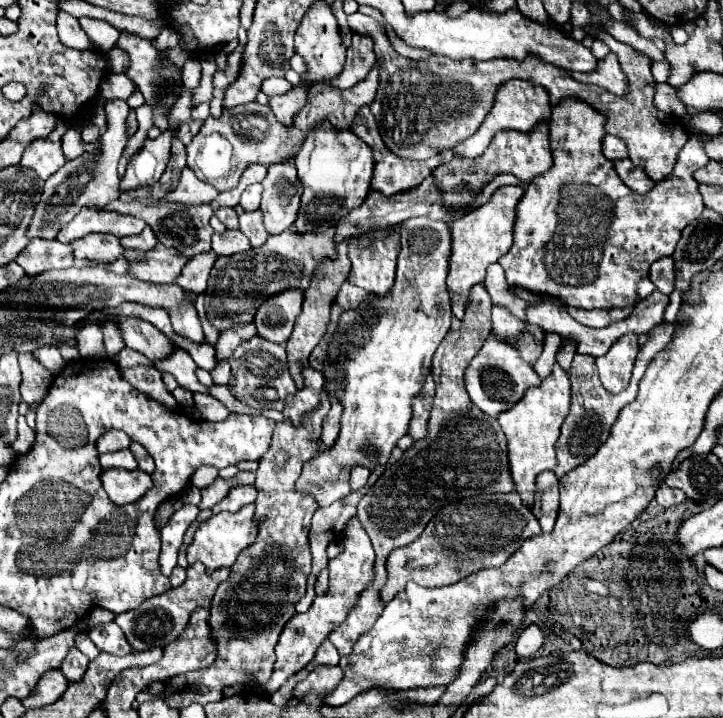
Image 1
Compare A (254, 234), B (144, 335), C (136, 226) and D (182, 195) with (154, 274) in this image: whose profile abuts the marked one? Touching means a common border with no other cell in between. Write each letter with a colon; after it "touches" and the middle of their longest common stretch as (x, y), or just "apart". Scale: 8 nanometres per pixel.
A: apart
B: apart
C: apart
D: apart

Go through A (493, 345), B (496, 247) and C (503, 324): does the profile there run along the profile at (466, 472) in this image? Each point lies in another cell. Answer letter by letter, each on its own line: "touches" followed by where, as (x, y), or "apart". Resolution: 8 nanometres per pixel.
A: touches (465, 385)
B: touches (471, 288)
C: touches (490, 319)

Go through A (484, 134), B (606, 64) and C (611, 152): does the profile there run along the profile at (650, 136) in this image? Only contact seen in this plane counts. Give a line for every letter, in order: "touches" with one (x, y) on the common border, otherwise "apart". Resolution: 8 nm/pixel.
A: touches (545, 88)
B: touches (602, 86)
C: touches (622, 139)

